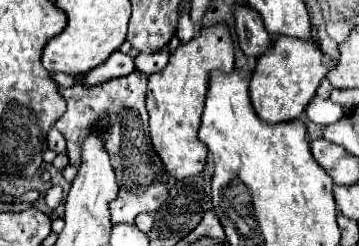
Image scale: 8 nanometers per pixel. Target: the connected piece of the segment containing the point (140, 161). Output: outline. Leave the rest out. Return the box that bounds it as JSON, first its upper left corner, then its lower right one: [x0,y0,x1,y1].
[55,72,169,224]

